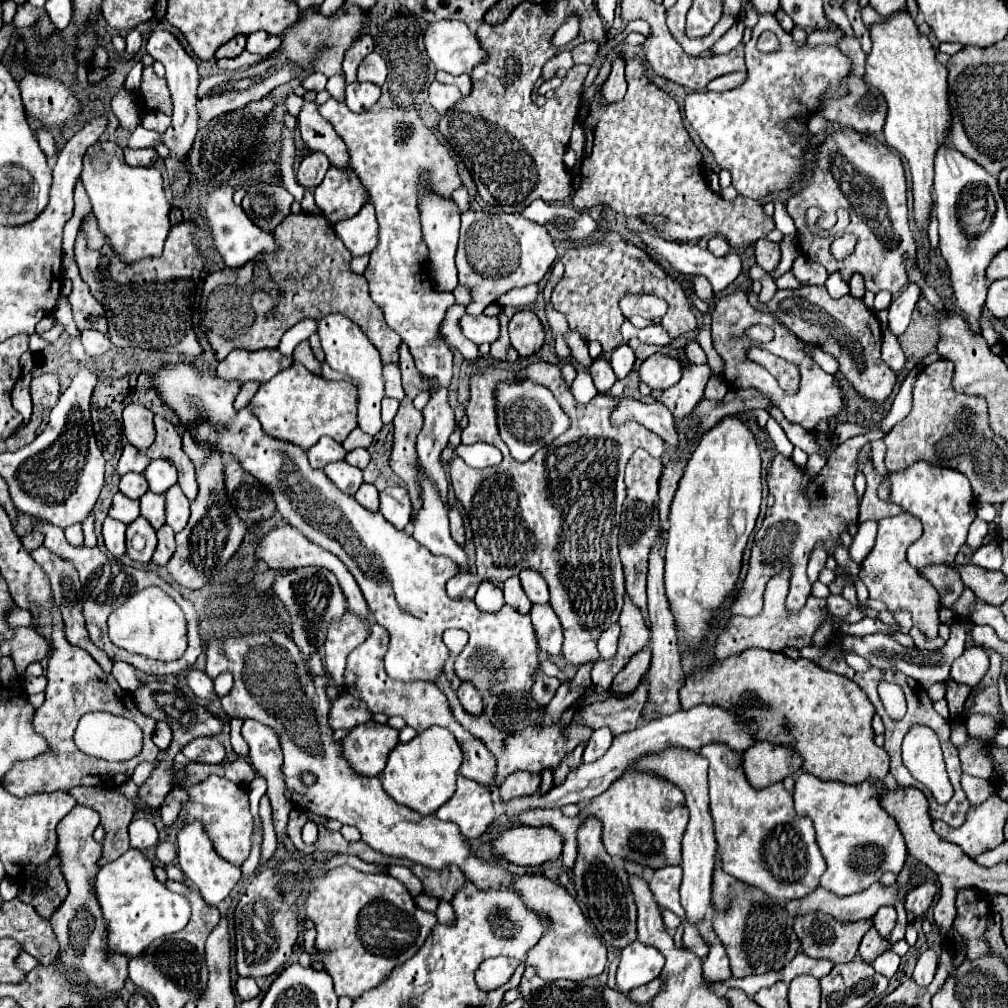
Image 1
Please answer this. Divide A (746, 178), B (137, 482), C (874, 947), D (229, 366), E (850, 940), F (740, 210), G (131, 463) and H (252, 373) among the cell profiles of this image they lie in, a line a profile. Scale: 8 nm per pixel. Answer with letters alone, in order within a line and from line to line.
A
B
C
D H
E
F
G

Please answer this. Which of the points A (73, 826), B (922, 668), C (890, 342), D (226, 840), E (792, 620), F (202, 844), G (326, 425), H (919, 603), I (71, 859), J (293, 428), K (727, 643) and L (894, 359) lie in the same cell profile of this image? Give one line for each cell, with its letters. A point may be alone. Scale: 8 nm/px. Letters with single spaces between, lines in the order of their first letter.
A I
B
C L
D
E K
F
G J
H

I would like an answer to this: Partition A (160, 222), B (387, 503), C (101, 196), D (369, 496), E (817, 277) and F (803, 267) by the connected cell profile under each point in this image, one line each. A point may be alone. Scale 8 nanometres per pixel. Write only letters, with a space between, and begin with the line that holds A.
A C
B
D
E F

